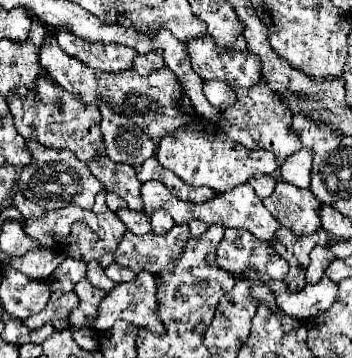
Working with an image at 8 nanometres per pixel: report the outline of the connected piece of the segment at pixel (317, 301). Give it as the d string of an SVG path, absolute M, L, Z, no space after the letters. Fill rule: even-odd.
M262 276L262 280L270 284L280 310L298 320L306 320L328 310L336 298L336 284L326 276L318 284L306 284L302 290L290 290L286 282L272 280L268 276Z

